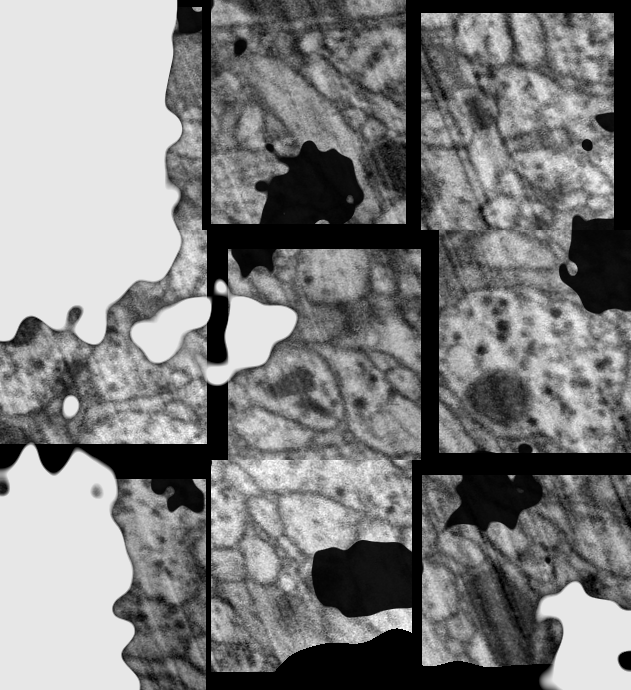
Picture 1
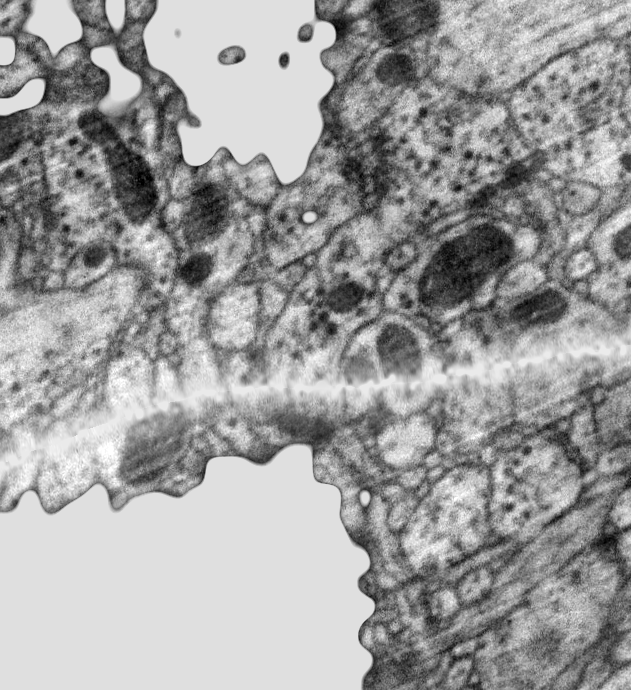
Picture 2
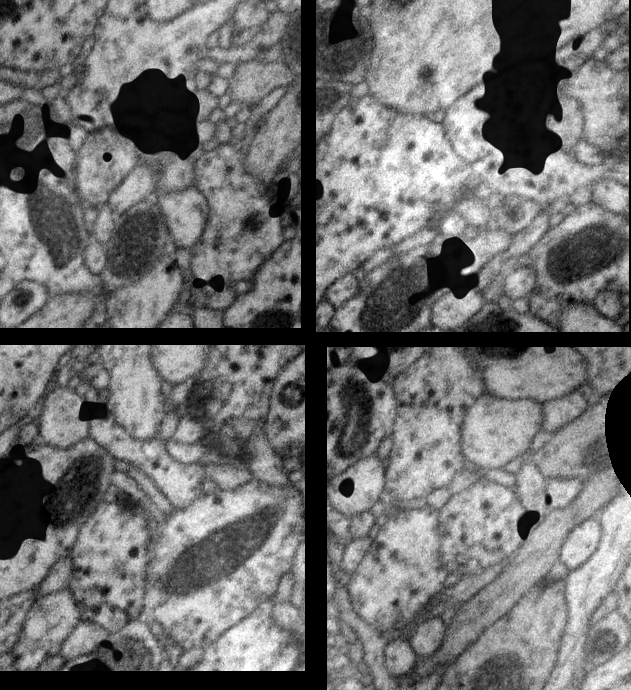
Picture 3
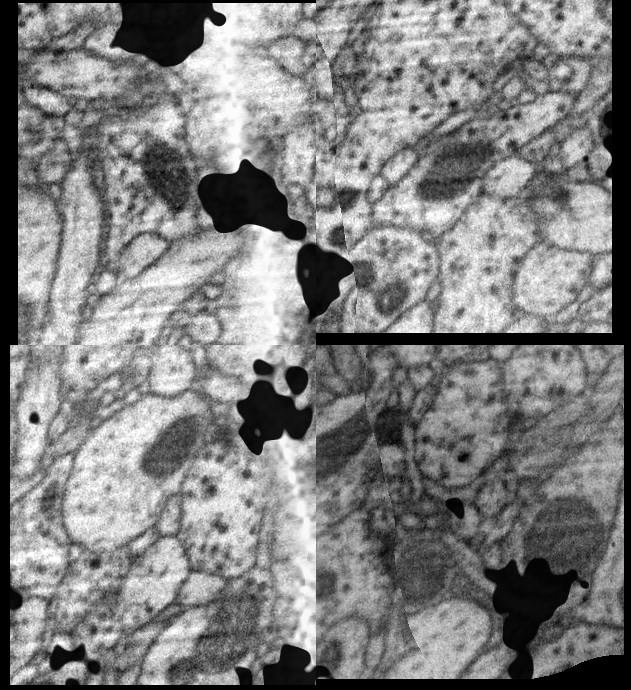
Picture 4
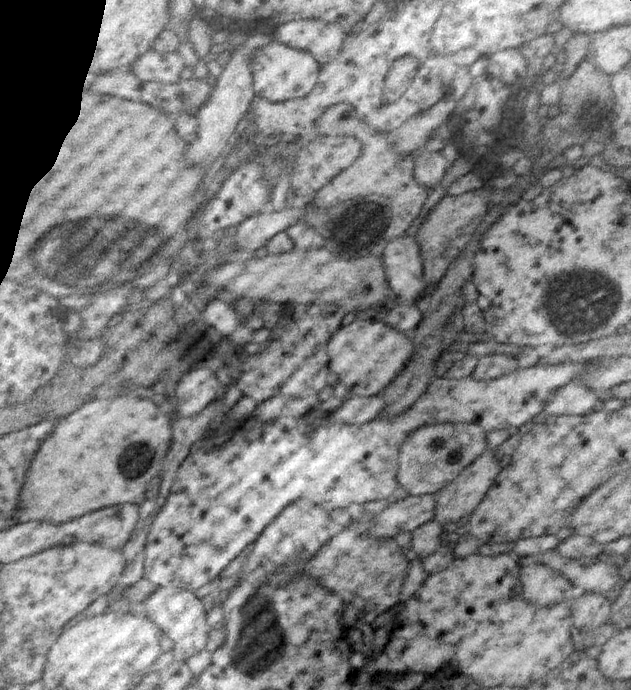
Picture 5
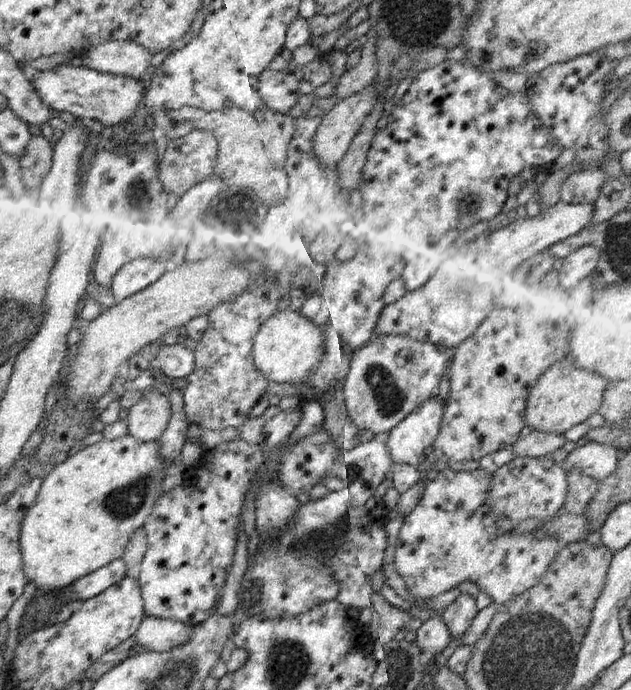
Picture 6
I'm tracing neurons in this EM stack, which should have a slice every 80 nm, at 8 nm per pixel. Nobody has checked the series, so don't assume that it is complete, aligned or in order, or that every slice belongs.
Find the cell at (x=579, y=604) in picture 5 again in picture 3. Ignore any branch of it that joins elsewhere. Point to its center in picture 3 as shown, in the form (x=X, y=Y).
(x=532, y=484)

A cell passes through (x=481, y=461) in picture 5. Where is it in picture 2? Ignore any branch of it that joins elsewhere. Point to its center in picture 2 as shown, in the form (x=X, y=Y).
(x=404, y=444)

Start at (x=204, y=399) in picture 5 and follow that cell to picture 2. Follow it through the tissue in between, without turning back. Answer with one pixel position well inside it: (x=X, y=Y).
(x=129, y=374)

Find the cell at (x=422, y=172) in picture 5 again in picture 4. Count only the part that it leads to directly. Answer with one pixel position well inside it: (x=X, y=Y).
(x=297, y=58)

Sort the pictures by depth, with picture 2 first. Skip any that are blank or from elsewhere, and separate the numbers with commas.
2, 3, 4, 6, 1, 5

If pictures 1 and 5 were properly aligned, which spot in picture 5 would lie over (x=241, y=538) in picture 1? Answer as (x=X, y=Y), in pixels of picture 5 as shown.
(x=578, y=581)

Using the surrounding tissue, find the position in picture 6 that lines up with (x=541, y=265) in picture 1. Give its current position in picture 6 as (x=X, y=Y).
(x=352, y=118)

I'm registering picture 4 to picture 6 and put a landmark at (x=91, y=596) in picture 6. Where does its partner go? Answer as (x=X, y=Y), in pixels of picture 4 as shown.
(x=135, y=563)

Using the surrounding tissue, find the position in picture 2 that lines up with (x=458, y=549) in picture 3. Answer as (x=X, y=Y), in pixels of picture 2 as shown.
(x=509, y=506)

